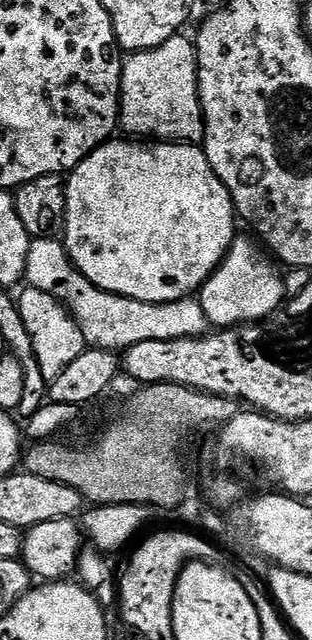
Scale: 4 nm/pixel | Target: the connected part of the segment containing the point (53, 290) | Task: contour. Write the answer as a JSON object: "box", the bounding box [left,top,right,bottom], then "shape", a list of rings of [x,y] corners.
{"box":[26,238,209,350],"shape":[[[35,238],[29,246],[26,283],[52,295],[71,313],[84,342],[95,350],[126,350],[137,342],[150,340],[180,340],[186,336],[201,336],[208,331],[209,321],[198,299],[174,300],[168,304],[150,304],[133,298],[103,292],[85,274],[75,269],[59,238]]]}

